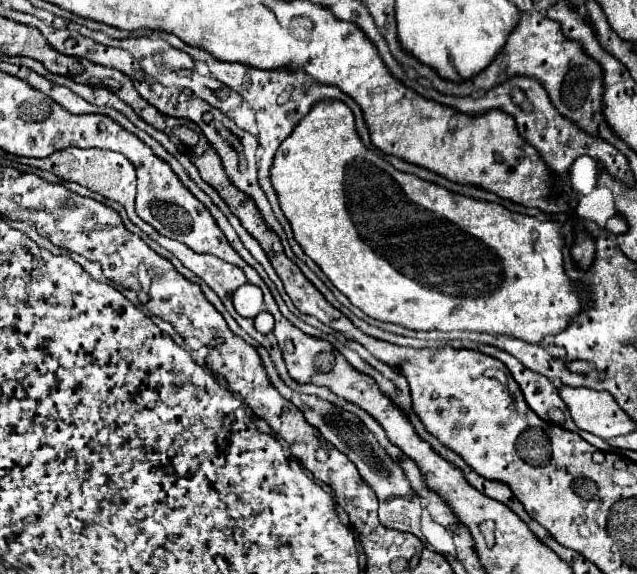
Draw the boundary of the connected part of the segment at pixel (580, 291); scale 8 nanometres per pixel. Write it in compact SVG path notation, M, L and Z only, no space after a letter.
M323 100L311 108L307 118L303 118L291 136L287 136L273 160L271 168L271 182L273 188L279 196L279 204L283 214L287 216L295 240L303 248L303 252L325 272L325 276L333 282L333 286L343 292L353 306L363 310L367 316L381 320L381 322L391 322L399 324L411 330L441 330L441 332L453 332L453 330L477 330L485 334L507 334L513 338L519 338L527 344L539 344L547 336L555 336L563 330L567 330L569 322L579 318L583 312L583 306L587 302L587 288L579 282L573 282L563 268L563 224L555 220L539 222L539 218L531 218L527 214L511 212L501 204L485 202L485 200L475 200L467 198L463 194L449 192L447 188L427 182L415 174L399 172L395 170L389 162L385 162L381 156L365 148L363 140L357 134L355 128L355 118L353 112L339 100Z

